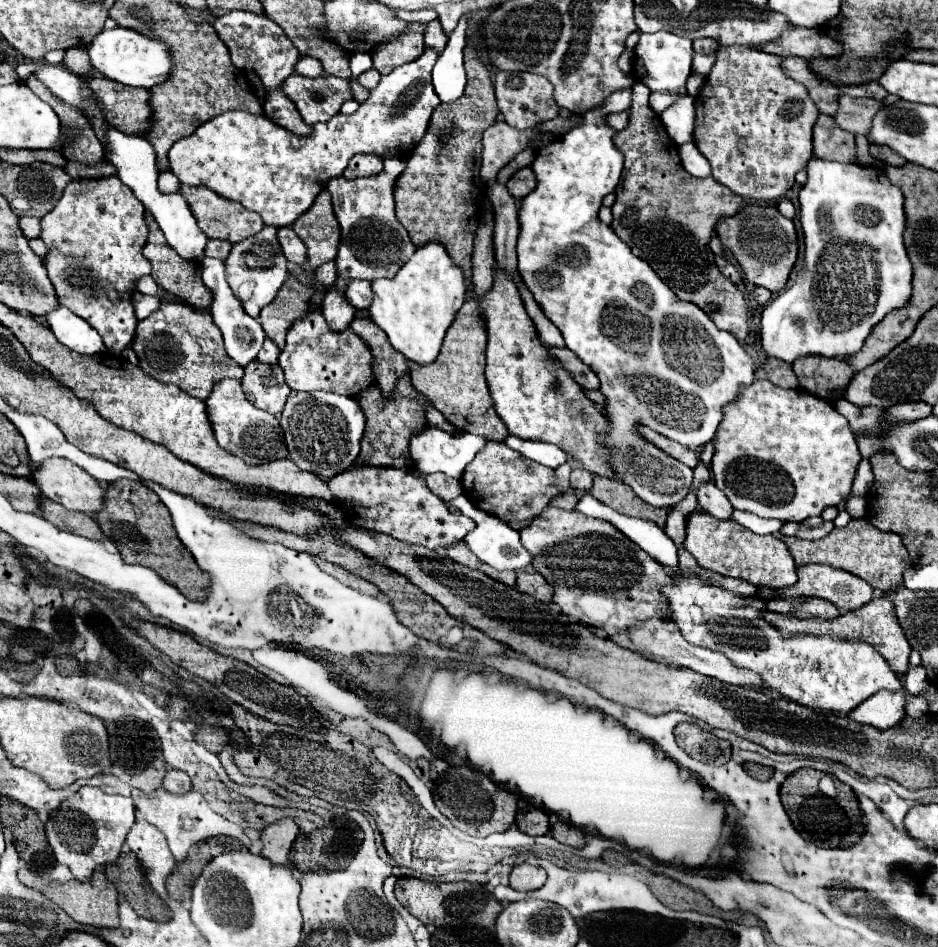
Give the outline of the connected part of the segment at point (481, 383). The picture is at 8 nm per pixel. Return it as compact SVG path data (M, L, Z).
M488 206L482 224L474 236L474 252L472 252L472 292L470 298L460 308L454 324L448 328L442 350L432 364L416 364L410 362L410 378L412 386L424 394L432 406L444 414L444 418L454 424L460 432L470 432L484 436L486 440L504 442L508 438L508 428L500 420L494 410L494 402L490 396L490 388L486 384L484 366L486 366L486 322L480 314L480 298L492 288L494 284L494 212Z

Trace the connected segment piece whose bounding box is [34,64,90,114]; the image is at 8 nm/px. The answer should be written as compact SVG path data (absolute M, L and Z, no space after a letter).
M50 64L38 66L38 70L34 74L40 82L44 82L48 86L48 90L52 90L54 96L58 96L60 100L64 100L66 104L70 104L74 108L80 108L86 114L90 104L80 96L78 76L68 72L64 66L50 66Z

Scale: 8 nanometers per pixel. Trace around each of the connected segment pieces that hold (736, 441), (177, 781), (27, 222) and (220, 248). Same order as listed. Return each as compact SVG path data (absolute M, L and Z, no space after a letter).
M754 380L750 386L742 388L742 394L736 400L736 404L730 404L724 412L724 420L722 420L722 424L716 432L716 452L714 452L714 458L712 458L712 474L714 474L714 484L728 496L730 504L736 510L748 510L748 512L758 514L762 518L778 518L782 522L800 522L800 520L806 520L810 516L820 516L824 508L838 506L842 500L846 500L846 496L850 494L852 480L856 476L856 468L858 468L860 460L862 460L862 456L858 452L856 438L850 432L848 420L844 420L844 416L840 416L830 402L808 394L802 388L786 390L786 388L780 388L780 386L772 384L770 380Z
M168 770L164 776L164 788L172 794L186 794L188 790L192 790L192 782L190 776L182 770Z
M22 216L20 218L20 230L22 230L22 234L28 240L38 238L40 236L40 220L38 218L32 218L32 216Z
M208 240L204 254L206 254L206 256L210 256L210 258L226 260L226 258L228 258L228 254L230 254L230 248L232 248L232 244L230 244L230 242L226 242L226 240Z

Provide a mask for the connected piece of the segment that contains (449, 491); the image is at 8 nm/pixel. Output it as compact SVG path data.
M422 474L426 486L438 496L442 498L444 502L450 502L454 500L456 496L462 494L462 484L458 480L452 480L444 474Z

